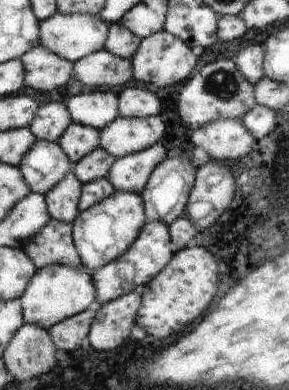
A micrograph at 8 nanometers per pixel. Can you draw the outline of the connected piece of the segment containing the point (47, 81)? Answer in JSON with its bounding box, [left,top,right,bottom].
[24,45,75,91]

